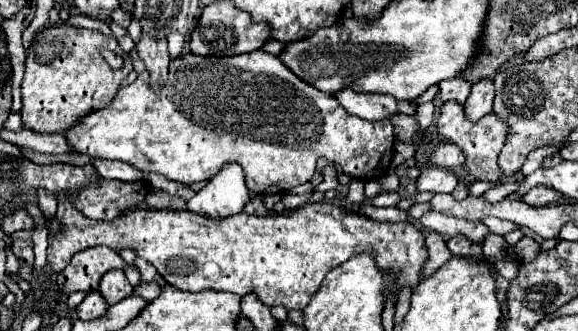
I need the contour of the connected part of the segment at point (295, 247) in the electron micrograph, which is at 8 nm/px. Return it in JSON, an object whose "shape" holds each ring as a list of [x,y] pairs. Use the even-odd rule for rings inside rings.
{"shape":[[[61,191],[57,195],[59,203],[57,203],[55,219],[59,221],[61,231],[57,235],[49,235],[49,247],[47,247],[47,261],[51,269],[57,273],[67,267],[67,263],[77,251],[97,247],[97,245],[107,245],[117,253],[121,253],[123,249],[133,249],[139,257],[143,257],[157,269],[157,273],[165,279],[165,283],[181,291],[215,289],[215,291],[229,291],[241,297],[255,293],[257,299],[261,299],[267,307],[281,305],[285,309],[305,309],[311,297],[315,295],[315,291],[319,291],[325,275],[355,255],[361,255],[367,251],[375,253],[377,263],[385,273],[385,297],[389,295],[387,289],[391,287],[393,275],[397,275],[399,279],[395,295],[399,295],[399,289],[403,285],[415,287],[421,277],[421,267],[427,259],[425,237],[411,223],[377,223],[353,211],[345,213],[341,207],[333,203],[305,203],[295,211],[285,211],[281,215],[271,213],[265,217],[239,213],[221,221],[195,215],[191,211],[137,207],[135,211],[127,211],[127,215],[119,215],[119,219],[113,219],[113,221],[91,221],[71,203],[73,193],[77,191]]]}

